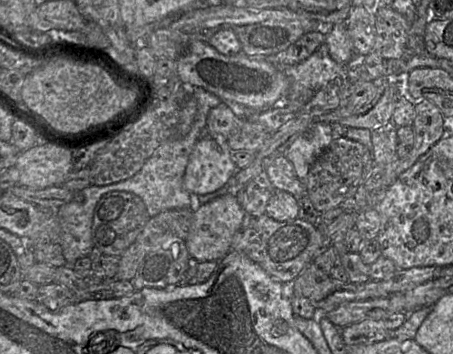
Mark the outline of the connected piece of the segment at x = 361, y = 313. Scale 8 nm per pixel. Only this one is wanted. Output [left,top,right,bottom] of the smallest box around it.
[325,297,390,329]

